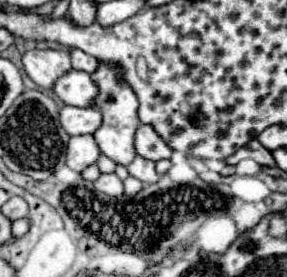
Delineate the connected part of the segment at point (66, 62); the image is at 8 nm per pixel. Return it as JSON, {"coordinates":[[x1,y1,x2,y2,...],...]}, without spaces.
{"coordinates":[[32,49,22,55,26,75,38,85,50,89,58,75,70,71,70,55,56,49]]}

